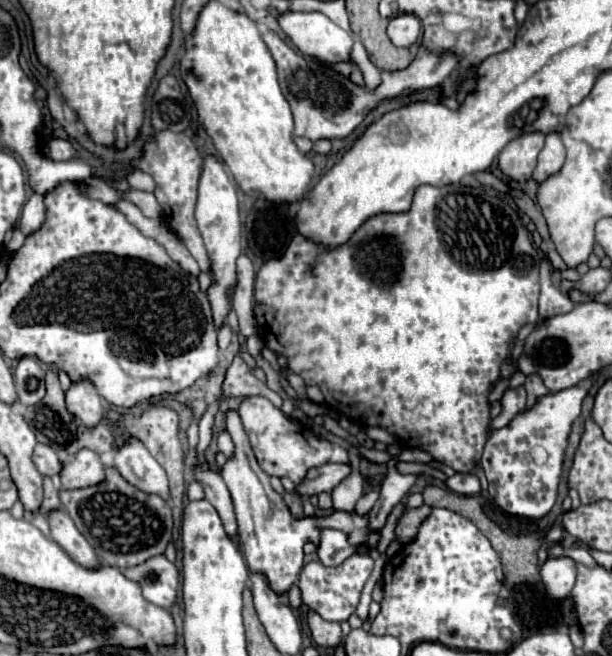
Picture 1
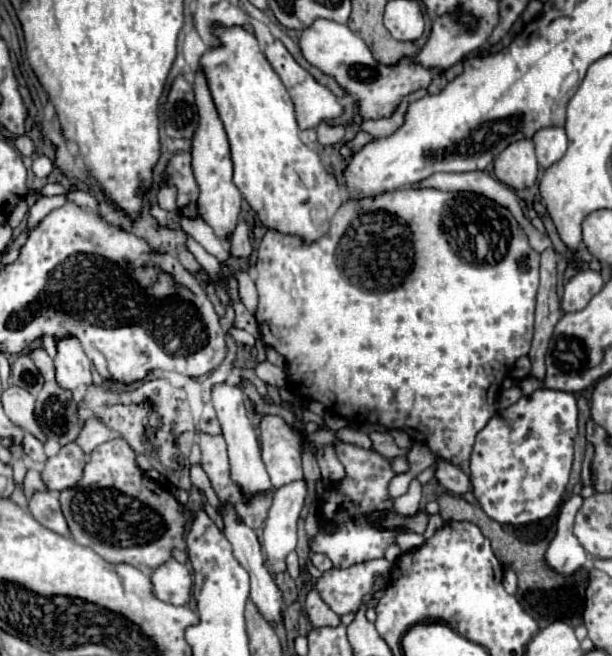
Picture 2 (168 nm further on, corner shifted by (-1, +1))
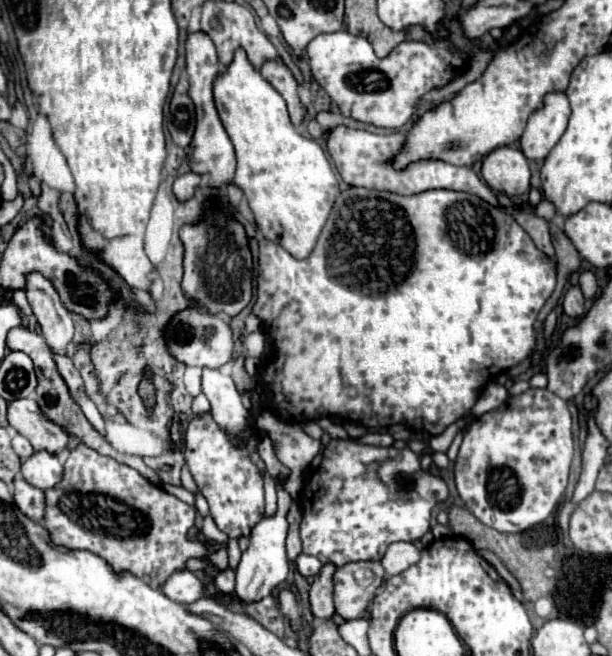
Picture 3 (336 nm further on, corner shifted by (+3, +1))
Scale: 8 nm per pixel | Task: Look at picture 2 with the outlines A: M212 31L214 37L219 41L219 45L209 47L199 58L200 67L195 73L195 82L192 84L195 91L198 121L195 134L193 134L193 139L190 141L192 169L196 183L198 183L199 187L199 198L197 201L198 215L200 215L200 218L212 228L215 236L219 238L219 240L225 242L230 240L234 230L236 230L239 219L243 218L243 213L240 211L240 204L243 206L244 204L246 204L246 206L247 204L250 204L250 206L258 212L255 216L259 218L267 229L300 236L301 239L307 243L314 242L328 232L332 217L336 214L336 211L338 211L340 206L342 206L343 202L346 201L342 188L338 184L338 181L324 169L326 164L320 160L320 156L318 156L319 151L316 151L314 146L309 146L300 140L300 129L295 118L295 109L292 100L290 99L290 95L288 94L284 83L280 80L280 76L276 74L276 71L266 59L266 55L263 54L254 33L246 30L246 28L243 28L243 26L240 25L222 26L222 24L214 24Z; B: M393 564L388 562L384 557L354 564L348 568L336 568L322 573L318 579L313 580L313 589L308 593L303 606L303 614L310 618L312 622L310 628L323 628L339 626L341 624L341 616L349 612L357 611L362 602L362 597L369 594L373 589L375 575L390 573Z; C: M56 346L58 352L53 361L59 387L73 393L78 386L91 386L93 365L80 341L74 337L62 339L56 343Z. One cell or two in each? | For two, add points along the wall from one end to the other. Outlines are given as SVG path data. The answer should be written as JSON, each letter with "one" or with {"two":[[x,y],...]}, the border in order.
{"A":{"two":[[199,68],[205,77],[223,126],[233,168],[233,184],[244,203]]},"B":{"two":[[312,589],[325,604],[340,617]]},"C":"one"}

